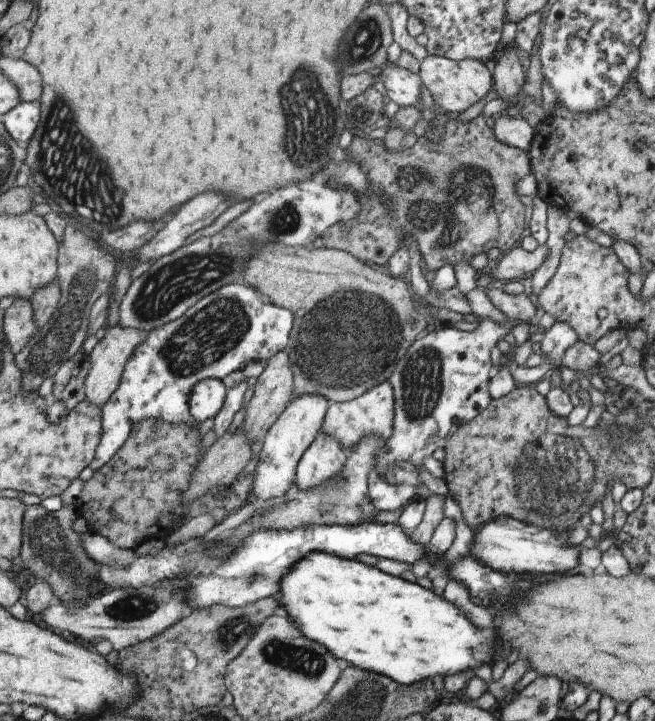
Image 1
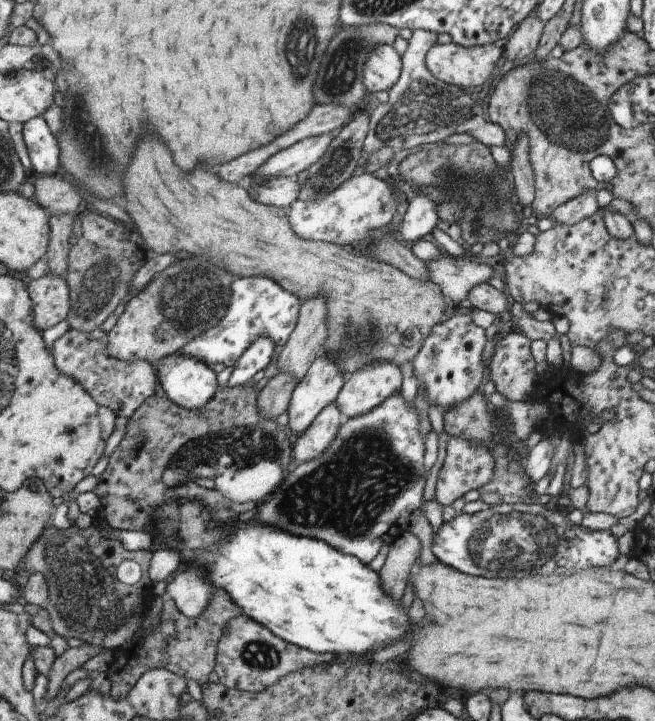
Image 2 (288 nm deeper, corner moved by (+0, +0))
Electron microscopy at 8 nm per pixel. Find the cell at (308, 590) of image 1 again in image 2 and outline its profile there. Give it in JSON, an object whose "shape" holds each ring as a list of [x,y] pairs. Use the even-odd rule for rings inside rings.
{"shape":[[[171,500],[165,506],[155,508],[151,532],[155,536],[153,552],[159,548],[179,550],[183,562],[197,562],[207,566],[209,576],[213,576],[215,588],[221,588],[225,592],[229,590],[229,596],[241,608],[245,608],[245,616],[251,616],[253,620],[261,622],[289,644],[303,646],[317,654],[365,656],[383,650],[409,628],[407,614],[397,606],[399,602],[393,602],[385,594],[385,588],[381,588],[379,574],[371,572],[359,558],[339,552],[329,542],[297,536],[283,528],[267,526],[255,520],[241,522],[229,532],[215,522],[217,520],[213,516],[213,510],[209,510],[205,504],[193,500]]]}

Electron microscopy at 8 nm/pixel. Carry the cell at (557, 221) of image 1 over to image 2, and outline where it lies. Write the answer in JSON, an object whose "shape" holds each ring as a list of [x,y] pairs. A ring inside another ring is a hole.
{"shape":[[[583,192],[579,196],[575,196],[573,200],[561,204],[551,214],[551,220],[555,220],[557,224],[573,226],[573,224],[593,216],[597,210],[599,210],[599,206],[597,206],[597,200],[595,200],[595,192]]]}

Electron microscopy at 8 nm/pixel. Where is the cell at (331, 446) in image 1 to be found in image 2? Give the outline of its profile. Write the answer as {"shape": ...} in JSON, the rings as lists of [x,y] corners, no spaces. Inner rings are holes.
{"shape":[[[329,404],[315,420],[315,424],[303,434],[295,438],[295,450],[297,450],[297,460],[301,464],[311,462],[325,454],[333,440],[337,438],[341,426],[349,422],[349,416],[345,416],[339,408],[339,404]]]}

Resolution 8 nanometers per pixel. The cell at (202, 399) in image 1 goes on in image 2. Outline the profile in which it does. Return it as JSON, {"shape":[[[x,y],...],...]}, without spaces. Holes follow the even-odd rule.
{"shape":[[[173,354],[163,358],[155,370],[161,392],[183,408],[199,410],[217,396],[217,374],[199,358]]]}

